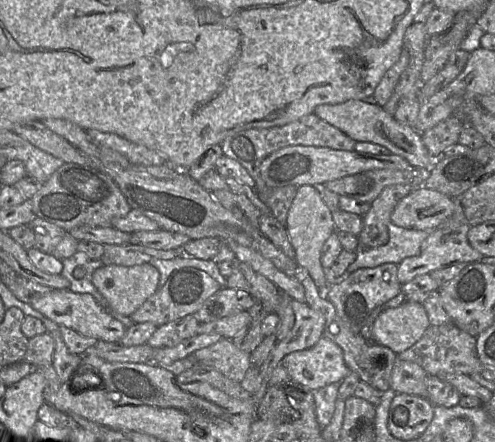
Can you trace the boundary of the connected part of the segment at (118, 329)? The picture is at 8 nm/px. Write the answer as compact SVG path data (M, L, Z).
M70 289L56 290L39 297L30 304L35 310L56 324L71 328L99 341L119 342L126 332L126 326L112 317L90 294L75 293Z

